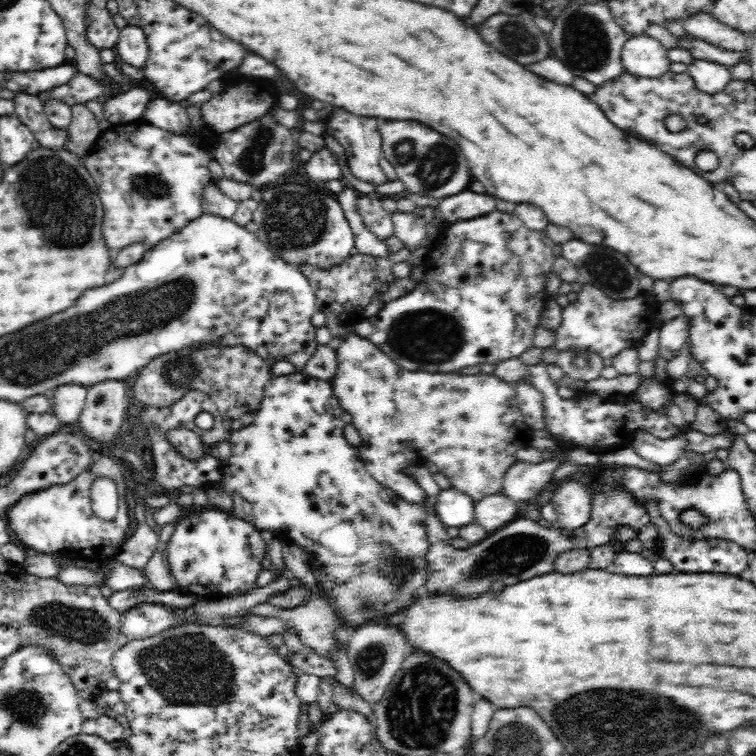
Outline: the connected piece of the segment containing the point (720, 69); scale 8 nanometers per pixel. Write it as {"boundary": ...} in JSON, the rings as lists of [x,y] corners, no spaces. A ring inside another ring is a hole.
{"boundary":[[[694,60],[688,68],[696,90],[702,94],[718,94],[730,84],[730,70],[710,60]]]}

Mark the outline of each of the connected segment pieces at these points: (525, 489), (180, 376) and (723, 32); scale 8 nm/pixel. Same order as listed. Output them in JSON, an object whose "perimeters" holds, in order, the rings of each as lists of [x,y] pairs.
{"perimeters":[[[[566,450],[566,452],[556,452],[552,460],[548,462],[540,462],[540,464],[528,464],[528,462],[516,462],[514,466],[508,468],[508,472],[504,474],[504,494],[512,500],[516,500],[518,504],[522,504],[522,508],[532,502],[534,498],[538,498],[548,482],[554,482],[554,470],[558,468],[558,460],[556,456],[566,454],[570,460],[594,468],[600,466],[600,454],[592,454],[588,450]]],[[[196,348],[176,354],[164,354],[138,372],[134,394],[146,410],[160,410],[176,404],[188,390],[202,390],[216,400],[216,408],[224,420],[236,420],[246,412],[258,412],[264,400],[264,386],[274,378],[268,368],[276,360],[264,360],[248,348]]],[[[700,12],[690,16],[688,20],[684,20],[684,28],[694,38],[728,52],[740,52],[748,48],[746,46],[748,36],[744,32],[730,28],[728,24],[714,18],[710,12]]]]}

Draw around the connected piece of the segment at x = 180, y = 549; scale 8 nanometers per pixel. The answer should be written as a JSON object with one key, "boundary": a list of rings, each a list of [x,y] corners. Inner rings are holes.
{"boundary":[[[216,508],[188,514],[176,526],[164,552],[168,552],[168,566],[176,578],[176,586],[188,586],[198,598],[210,598],[214,594],[240,596],[250,592],[262,572],[262,560],[268,558],[268,546],[256,526]]]}

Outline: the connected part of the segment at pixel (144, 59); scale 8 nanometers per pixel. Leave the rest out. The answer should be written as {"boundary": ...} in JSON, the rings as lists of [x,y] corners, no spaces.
{"boundary":[[[126,26],[120,30],[120,40],[116,44],[116,54],[132,68],[138,68],[144,72],[148,64],[150,46],[144,34],[144,28],[140,26]]]}

